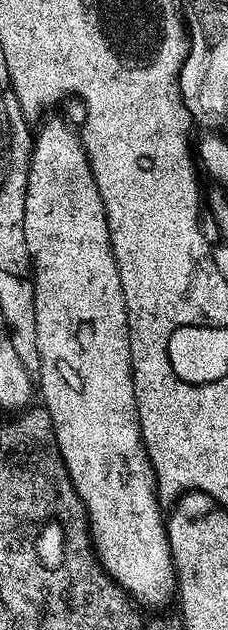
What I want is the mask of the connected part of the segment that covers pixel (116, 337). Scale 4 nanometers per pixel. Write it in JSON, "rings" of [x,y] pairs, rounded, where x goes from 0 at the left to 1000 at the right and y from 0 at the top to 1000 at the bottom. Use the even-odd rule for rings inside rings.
{"rings":[[[237,186],[184,198],[184,206],[145,213],[145,237],[132,246],[132,263],[118,268],[114,308],[105,310],[105,376],[118,381],[140,422],[140,448],[154,468],[154,516],[158,551],[171,557],[171,579],[158,587],[162,603],[175,606],[180,641],[211,652],[228,665],[228,678],[246,684],[246,703],[263,710],[263,722],[298,741],[298,754],[351,786],[395,825],[395,856],[412,862],[412,875],[430,881],[430,892],[456,906],[496,919],[544,940],[566,941],[610,962],[728,960],[772,948],[772,917],[763,914],[763,889],[746,879],[746,863],[728,848],[728,821],[719,819],[715,797],[693,792],[693,770],[675,763],[675,743],[640,721],[623,702],[623,686],[605,670],[605,641],[588,625],[588,598],[570,575],[570,521],[561,500],[544,481],[544,456],[526,449],[526,430],[509,424],[509,411],[482,384],[474,348],[456,316],[439,316],[439,303],[421,297],[421,284],[404,278],[395,254],[377,235],[360,230],[346,206],[325,205],[289,192]]]}

